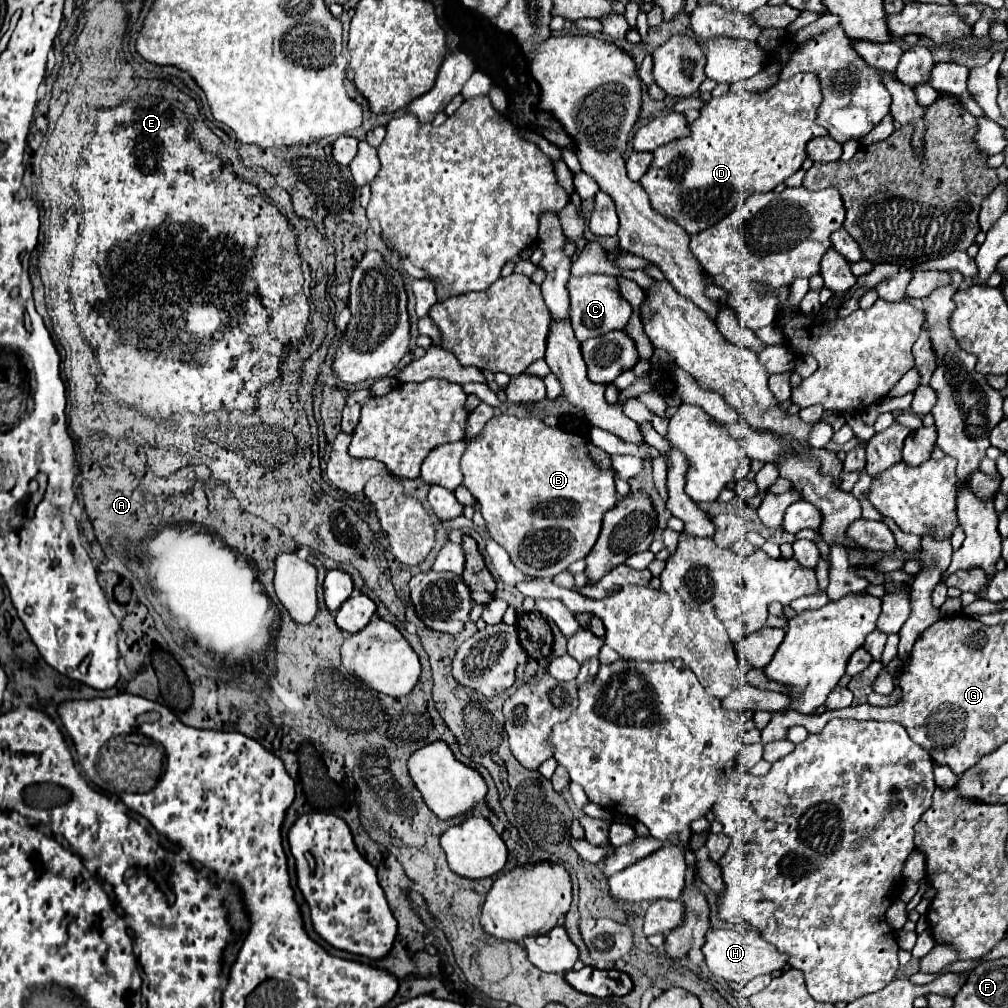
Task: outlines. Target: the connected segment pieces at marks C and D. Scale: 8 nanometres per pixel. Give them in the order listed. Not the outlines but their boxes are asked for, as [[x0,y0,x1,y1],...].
[[567,276,633,342],[639,72,827,236]]

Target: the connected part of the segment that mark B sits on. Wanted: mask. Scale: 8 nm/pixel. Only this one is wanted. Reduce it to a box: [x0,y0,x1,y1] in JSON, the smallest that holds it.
[461,414,619,578]

